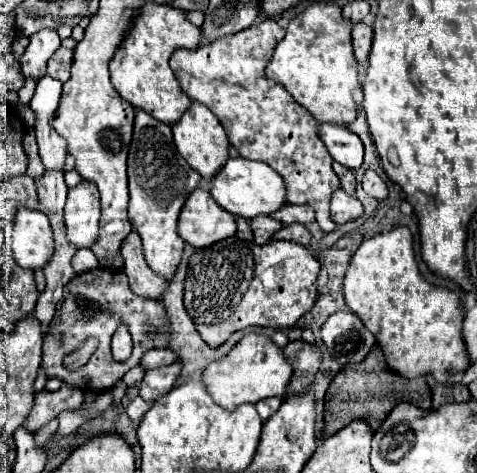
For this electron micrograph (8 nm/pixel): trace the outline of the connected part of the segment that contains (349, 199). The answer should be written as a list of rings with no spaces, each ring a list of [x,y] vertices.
[[[337,189],[331,199],[331,219],[333,223],[341,225],[347,221],[353,221],[363,215],[363,205],[357,197],[347,195],[343,189]]]

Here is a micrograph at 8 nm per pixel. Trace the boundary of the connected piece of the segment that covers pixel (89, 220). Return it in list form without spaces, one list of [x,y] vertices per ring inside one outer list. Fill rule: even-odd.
[[[81,181],[69,189],[65,203],[65,225],[67,239],[83,249],[97,239],[99,231],[99,191],[91,181]]]

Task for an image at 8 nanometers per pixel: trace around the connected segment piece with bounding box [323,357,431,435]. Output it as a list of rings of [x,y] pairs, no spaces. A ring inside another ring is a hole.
[[[367,357],[363,363],[347,365],[335,375],[325,395],[325,425],[323,425],[325,435],[337,433],[353,419],[363,419],[371,427],[371,431],[377,431],[379,425],[385,421],[385,417],[391,413],[391,409],[401,401],[413,403],[425,411],[431,409],[431,391],[427,387],[425,377],[405,379],[391,373],[383,363],[375,365],[375,361],[377,359]]]

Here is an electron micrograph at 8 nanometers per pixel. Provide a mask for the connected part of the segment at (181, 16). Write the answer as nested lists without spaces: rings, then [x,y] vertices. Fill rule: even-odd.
[[[147,3],[133,21],[133,27],[117,49],[109,69],[115,91],[123,101],[155,117],[165,125],[175,125],[191,105],[191,99],[181,93],[179,83],[169,67],[169,59],[177,49],[195,51],[201,43],[201,31],[185,19],[185,11],[171,5]]]

